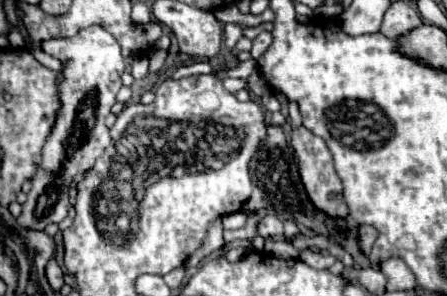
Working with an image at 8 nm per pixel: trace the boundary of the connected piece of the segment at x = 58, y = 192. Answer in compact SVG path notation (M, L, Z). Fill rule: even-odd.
M101 25L85 27L73 37L43 41L41 49L61 59L65 63L65 69L61 71L63 83L59 89L63 107L43 147L43 161L31 181L33 187L27 193L23 211L17 217L19 225L37 231L45 229L49 223L61 223L67 217L69 185L73 183L73 177L91 169L97 157L111 145L105 117L111 113L111 105L115 103L117 91L121 89L121 75L127 67L127 61L121 55L121 45L117 45L117 39Z

